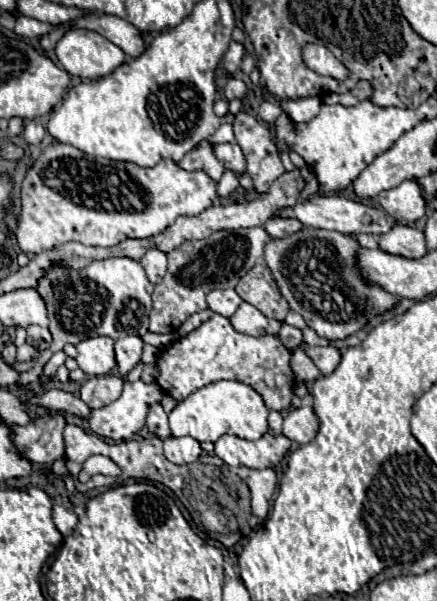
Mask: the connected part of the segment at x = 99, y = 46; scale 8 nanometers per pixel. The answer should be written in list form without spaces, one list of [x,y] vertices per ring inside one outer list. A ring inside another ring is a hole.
[[[68,30],[56,44],[60,66],[78,78],[98,78],[116,70],[126,54],[92,30]]]

